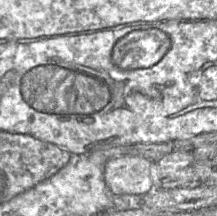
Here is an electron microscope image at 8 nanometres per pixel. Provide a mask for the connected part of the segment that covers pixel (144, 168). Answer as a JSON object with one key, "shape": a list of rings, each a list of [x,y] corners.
{"shape":[[[121,156],[108,160],[103,175],[110,194],[115,197],[142,197],[156,187],[152,174],[154,162],[140,156]]]}

